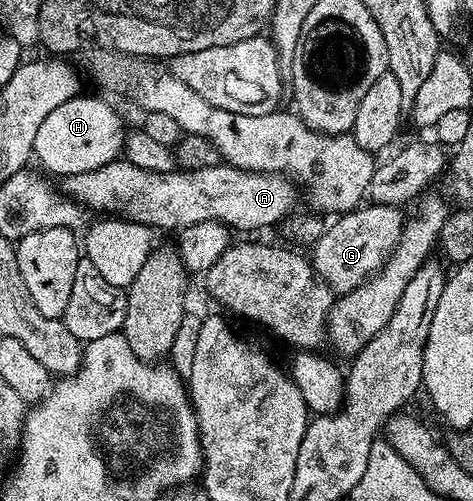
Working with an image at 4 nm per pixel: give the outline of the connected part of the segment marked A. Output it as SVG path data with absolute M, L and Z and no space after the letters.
M117 160L94 172L67 175L63 182L64 193L81 206L119 212L157 231L179 232L204 220L223 222L236 232L260 230L263 226L276 228L297 209L298 187L291 178L280 172L240 170L227 164L159 174L138 168L133 162Z

